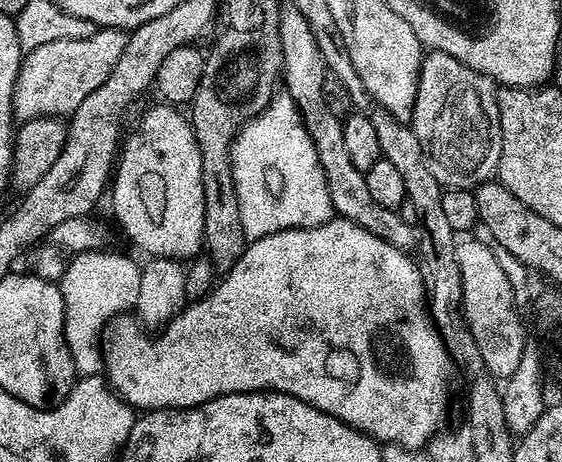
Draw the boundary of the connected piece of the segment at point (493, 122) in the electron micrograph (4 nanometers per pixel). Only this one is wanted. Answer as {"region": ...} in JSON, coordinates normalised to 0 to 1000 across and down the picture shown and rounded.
{"region":[[[762,108],[753,123],[742,219],[728,271],[756,323],[763,368],[781,403],[843,409],[888,368],[891,262],[884,227],[884,182],[868,162],[835,149],[799,115]]]}

